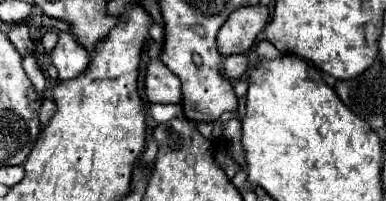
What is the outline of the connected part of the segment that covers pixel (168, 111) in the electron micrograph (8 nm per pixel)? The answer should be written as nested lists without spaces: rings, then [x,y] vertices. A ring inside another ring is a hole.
[[[152,105],[150,107],[150,115],[152,115],[152,119],[156,123],[164,123],[164,121],[170,121],[174,117],[184,119],[182,105]]]

